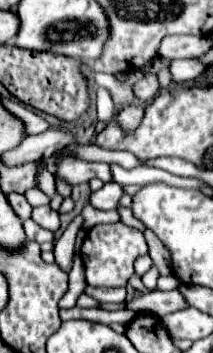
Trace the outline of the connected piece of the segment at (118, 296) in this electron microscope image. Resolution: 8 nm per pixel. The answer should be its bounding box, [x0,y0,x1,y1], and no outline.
[86,288,126,302]

